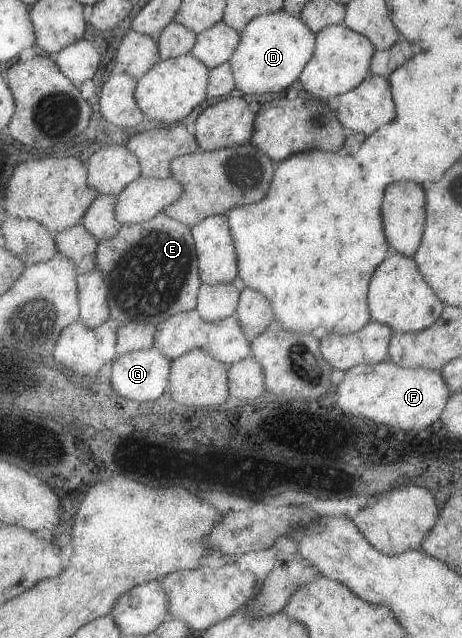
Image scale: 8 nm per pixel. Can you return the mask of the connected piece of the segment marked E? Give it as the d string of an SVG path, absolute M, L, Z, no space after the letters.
M164 211L150 221L137 223L133 226L122 225L117 238L100 241L97 249L97 269L105 275L106 282L110 286L111 318L116 318L119 324L120 322L122 324L128 324L128 322L160 324L178 312L197 309L198 302L196 300L198 300L198 292L202 288L203 280L200 274L193 227L172 219Z

